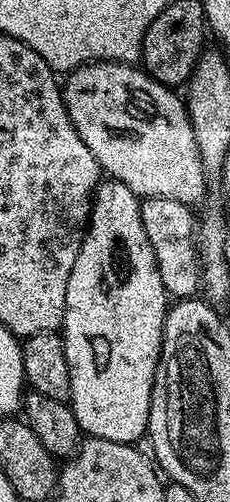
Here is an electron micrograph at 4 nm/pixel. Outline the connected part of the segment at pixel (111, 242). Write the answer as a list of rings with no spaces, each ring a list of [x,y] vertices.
[[[113,180],[99,181],[98,189],[94,191],[94,200],[90,203],[90,221],[86,233],[82,236],[80,252],[76,256],[76,264],[72,264],[72,276],[68,276],[68,296],[66,297],[66,318],[61,329],[64,331],[62,343],[66,349],[68,372],[70,373],[70,397],[68,405],[73,410],[78,421],[79,431],[83,435],[117,442],[138,444],[147,437],[150,428],[150,393],[156,376],[158,358],[162,355],[162,329],[166,323],[168,295],[164,288],[164,280],[160,276],[160,268],[156,264],[156,256],[152,252],[152,244],[148,244],[148,232],[144,232],[142,219],[142,202],[137,194],[124,184]]]

